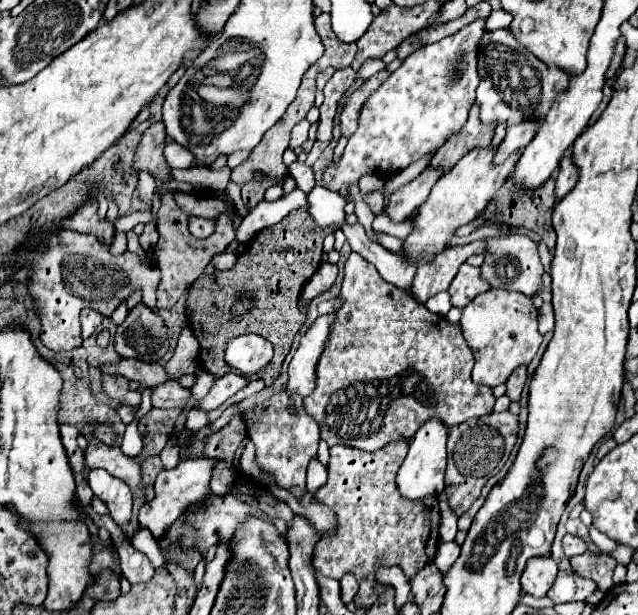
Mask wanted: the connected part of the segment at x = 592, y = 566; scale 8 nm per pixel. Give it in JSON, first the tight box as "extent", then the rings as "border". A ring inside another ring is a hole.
{"extent":[570,553,616,591],"border":[[[584,553],[580,557],[572,557],[570,565],[574,569],[574,573],[578,573],[580,577],[592,579],[602,591],[608,591],[614,583],[612,583],[612,571],[616,561],[608,555],[592,555],[592,553]]]}

